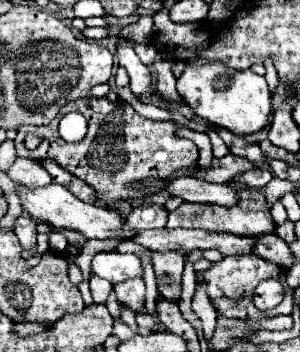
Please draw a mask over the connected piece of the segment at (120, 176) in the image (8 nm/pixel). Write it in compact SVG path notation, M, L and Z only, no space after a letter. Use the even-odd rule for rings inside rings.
M94 97L92 99L78 99L78 101L72 101L70 105L62 107L60 115L50 125L20 127L18 137L16 137L16 153L18 153L18 157L26 157L26 159L54 159L60 167L64 167L66 171L70 171L72 175L76 175L78 179L82 179L90 187L94 187L96 193L98 193L98 199L104 201L104 203L114 203L114 201L120 201L120 199L144 199L146 195L152 195L156 191L142 191L142 189L134 187L136 181L142 181L142 179L148 179L148 177L152 177L152 179L172 179L172 177L176 177L176 173L184 171L186 167L190 167L198 161L196 145L188 139L176 137L174 135L174 123L160 123L160 121L144 119L128 103L124 103L120 99L116 103L112 103L108 99L94 99ZM70 111L80 111L88 121L88 133L80 143L66 143L58 135L58 121L60 121L62 115L66 115ZM28 133L34 133L34 135L40 137L40 145L34 151L28 151L26 145L24 145L24 139L26 139Z

